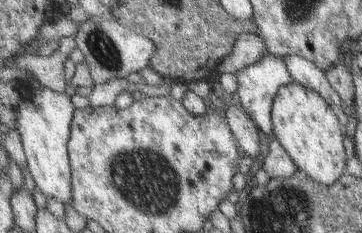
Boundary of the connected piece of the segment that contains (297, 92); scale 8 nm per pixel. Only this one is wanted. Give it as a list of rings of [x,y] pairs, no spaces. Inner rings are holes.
[[[294,80],[281,86],[275,97],[272,117],[274,134],[301,169],[321,185],[335,182],[345,170],[345,154],[337,117],[327,101],[315,90]]]

